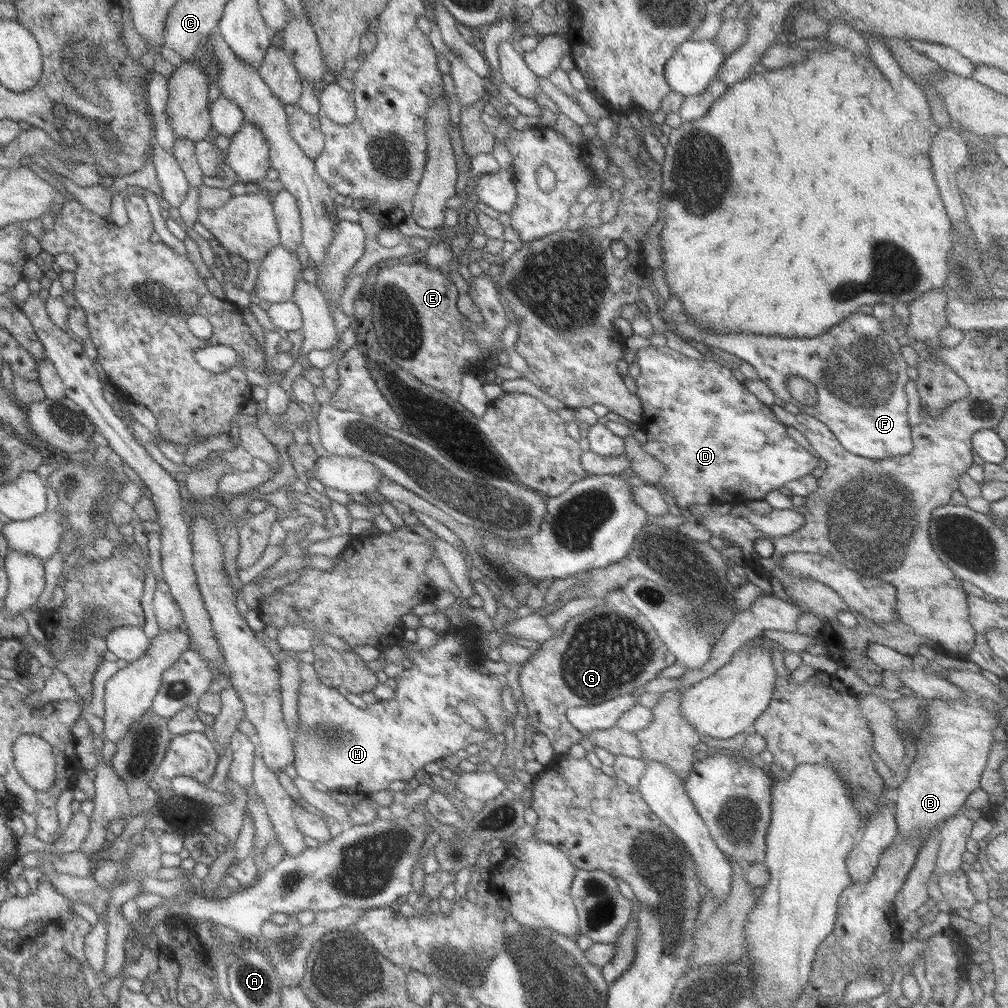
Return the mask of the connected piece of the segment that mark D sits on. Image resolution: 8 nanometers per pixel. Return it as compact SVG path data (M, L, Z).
M666 345L638 350L635 362L640 366L640 375L635 380L635 395L640 400L643 417L639 427L646 435L646 443L641 447L668 468L656 486L671 494L678 507L687 508L692 504L734 506L763 500L768 492L811 474L819 466L818 458L788 435L787 427L778 422L771 408L746 389L745 383L736 379L729 367L706 359L687 358Z

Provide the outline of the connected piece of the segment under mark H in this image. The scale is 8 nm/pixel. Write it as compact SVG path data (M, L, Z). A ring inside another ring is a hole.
M450 624L450 628L442 634L438 634L438 640L436 644L433 644L429 648L419 648L419 650L412 650L416 642L402 642L400 648L405 653L406 658L414 663L414 667L410 669L405 669L402 673L395 677L396 690L393 699L385 702L375 702L370 704L365 709L360 709L354 706L348 701L346 694L340 693L336 688L326 686L318 680L319 676L316 673L313 664L301 663L298 666L298 671L300 671L300 690L298 690L298 728L294 730L295 735L294 740L294 761L293 765L298 773L298 777L302 778L304 781L310 782L312 785L322 785L329 791L338 790L339 788L355 788L358 792L364 793L367 797L370 797L373 793L387 790L390 783L394 781L408 781L414 778L423 767L432 762L441 763L445 757L451 755L456 755L459 750L465 750L466 747L470 745L483 745L485 742L490 740L490 738L496 736L496 734L504 734L508 722L511 722L512 715L504 709L501 701L501 688L503 684L503 679L497 676L488 676L480 673L476 670L477 665L482 664L479 661L479 656L481 654L481 647L473 642L473 636L475 635L475 628L470 624L462 624L462 626L454 626ZM461 700L466 700L469 704L473 704L482 712L486 717L488 723L487 728L477 730L472 725L468 724L464 719L462 719L458 713L458 704Z

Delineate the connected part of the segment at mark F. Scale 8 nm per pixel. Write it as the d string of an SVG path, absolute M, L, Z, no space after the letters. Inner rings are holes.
M862 313L850 314L844 321L835 324L825 334L815 338L778 338L776 336L759 336L758 334L721 334L704 332L698 325L688 322L688 316L681 314L668 330L681 338L693 339L709 348L718 348L728 354L750 363L758 373L758 378L765 382L780 400L790 400L788 392L782 392L782 382L786 389L786 381L790 375L798 375L808 379L816 386L816 405L808 408L804 404L795 404L802 413L808 414L822 422L838 439L846 451L859 457L872 460L902 457L914 448L911 426L908 422L908 398L905 386L909 381L906 374L907 364L902 360L901 346L897 338L889 336L881 328L881 321L874 316Z

